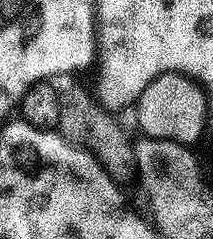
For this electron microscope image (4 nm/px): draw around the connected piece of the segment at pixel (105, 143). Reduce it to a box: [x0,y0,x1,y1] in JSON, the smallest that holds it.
[57,87,136,185]

